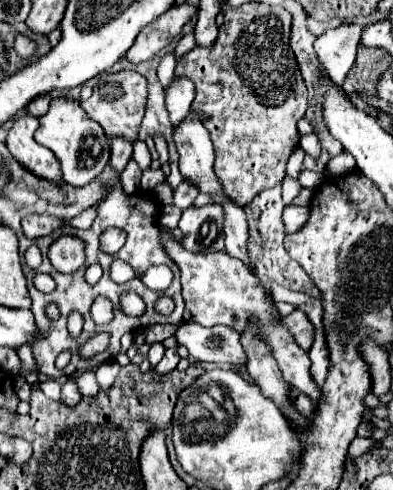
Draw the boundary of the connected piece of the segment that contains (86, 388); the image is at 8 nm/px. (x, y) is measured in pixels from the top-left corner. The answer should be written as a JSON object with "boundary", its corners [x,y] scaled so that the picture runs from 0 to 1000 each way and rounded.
{"boundary":[[[209,759],[198,771],[193,771],[193,784],[198,784],[198,800],[204,808],[239,808],[249,804],[249,780],[244,780],[244,767],[239,759]]]}

